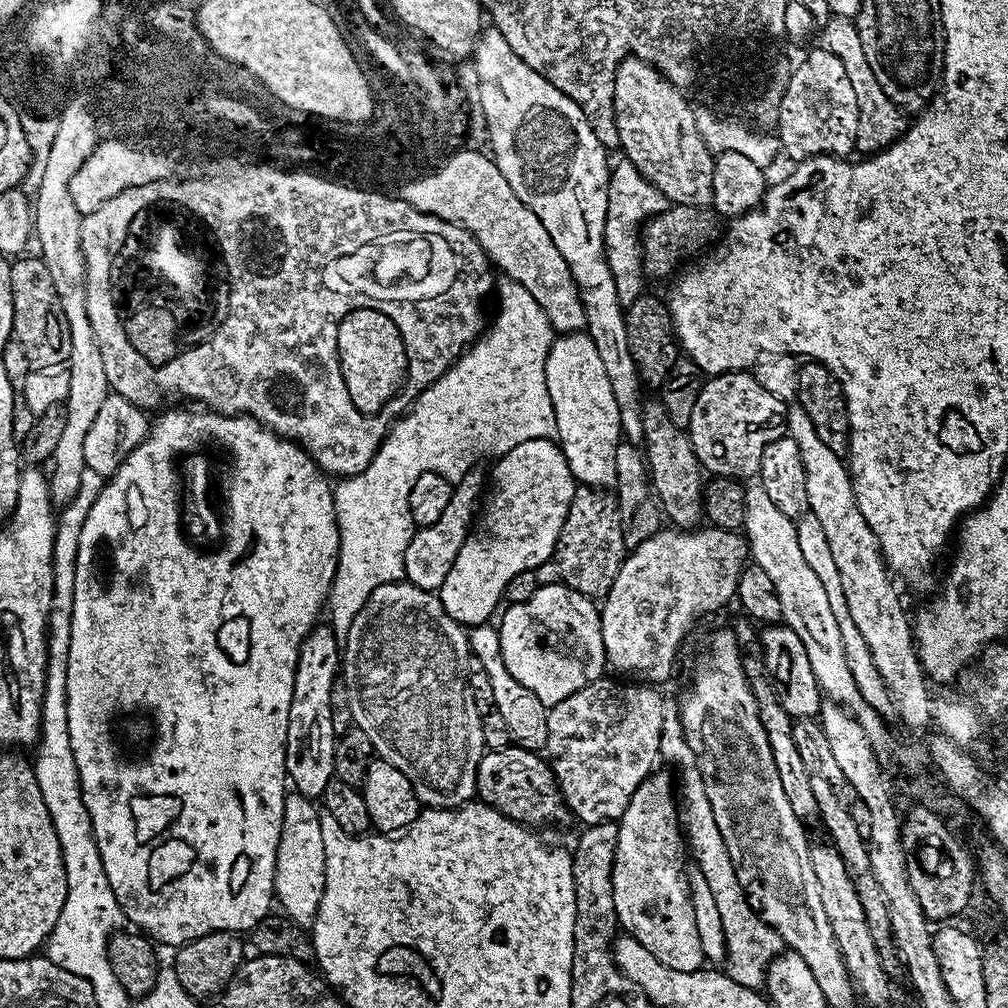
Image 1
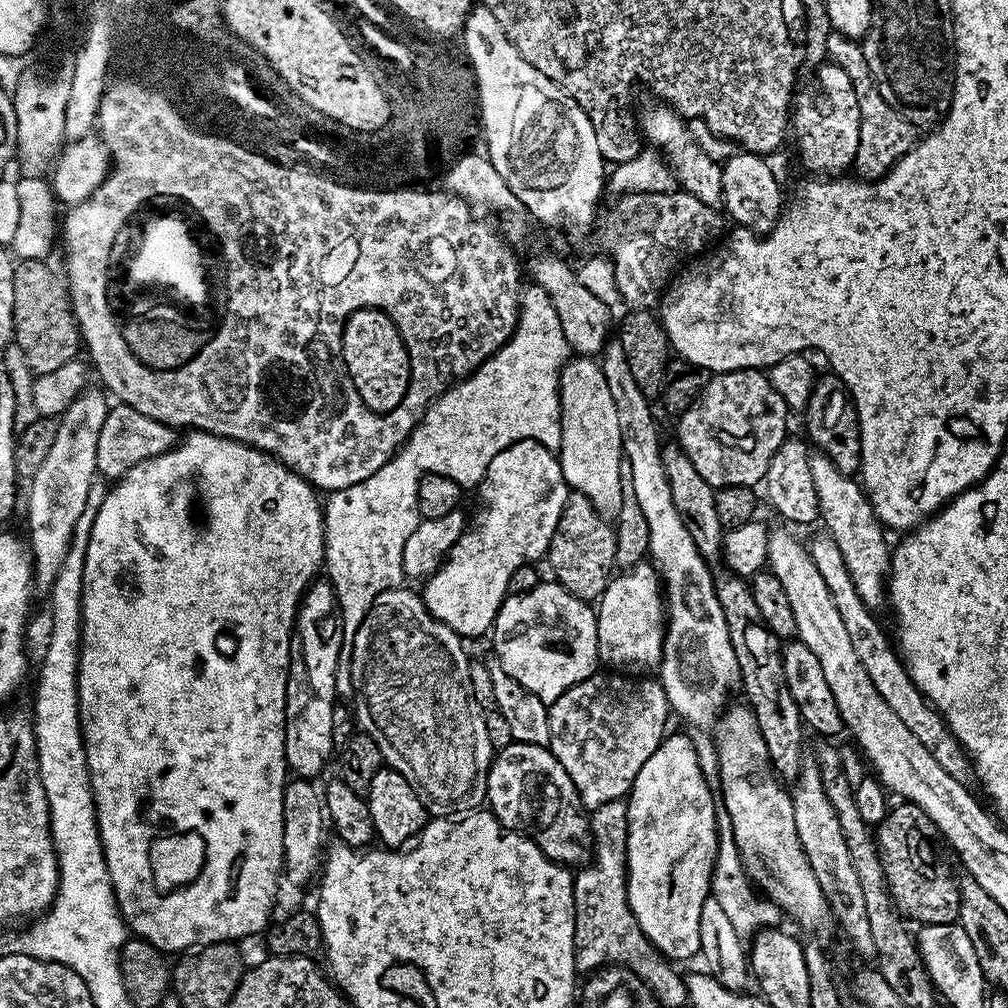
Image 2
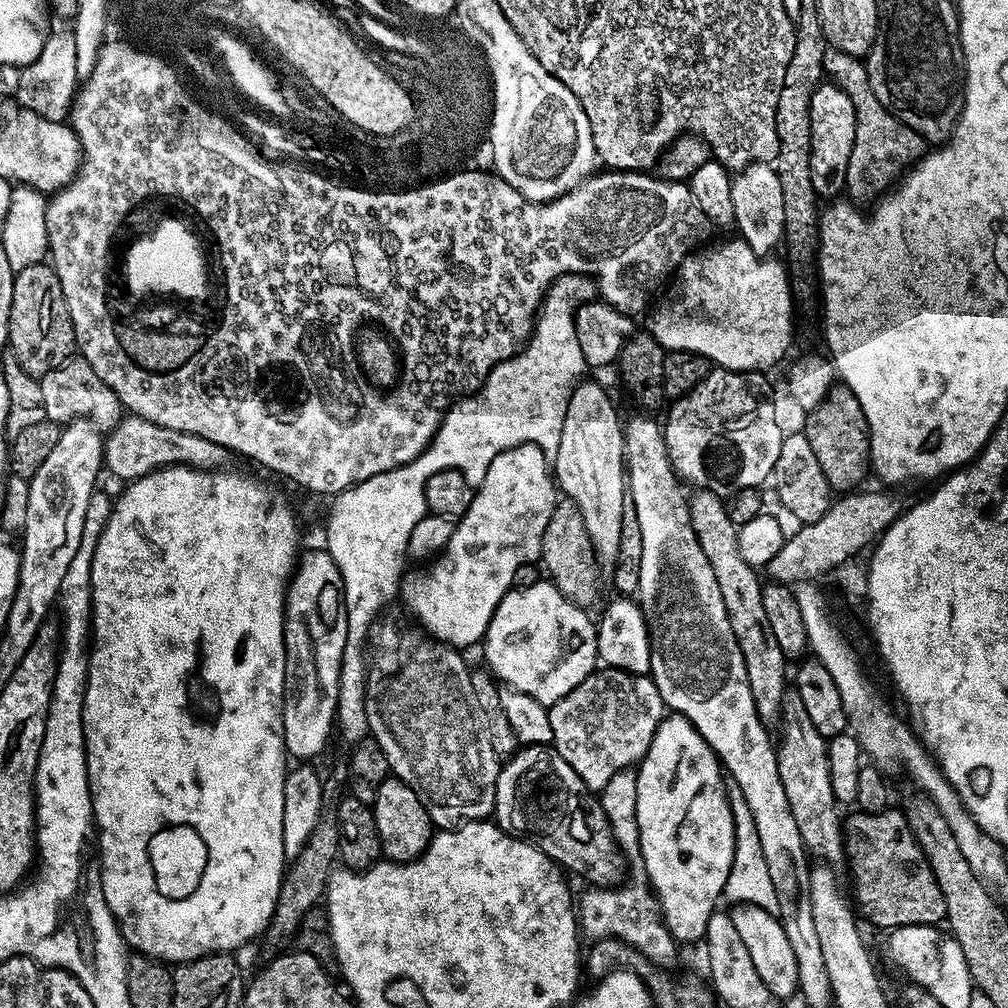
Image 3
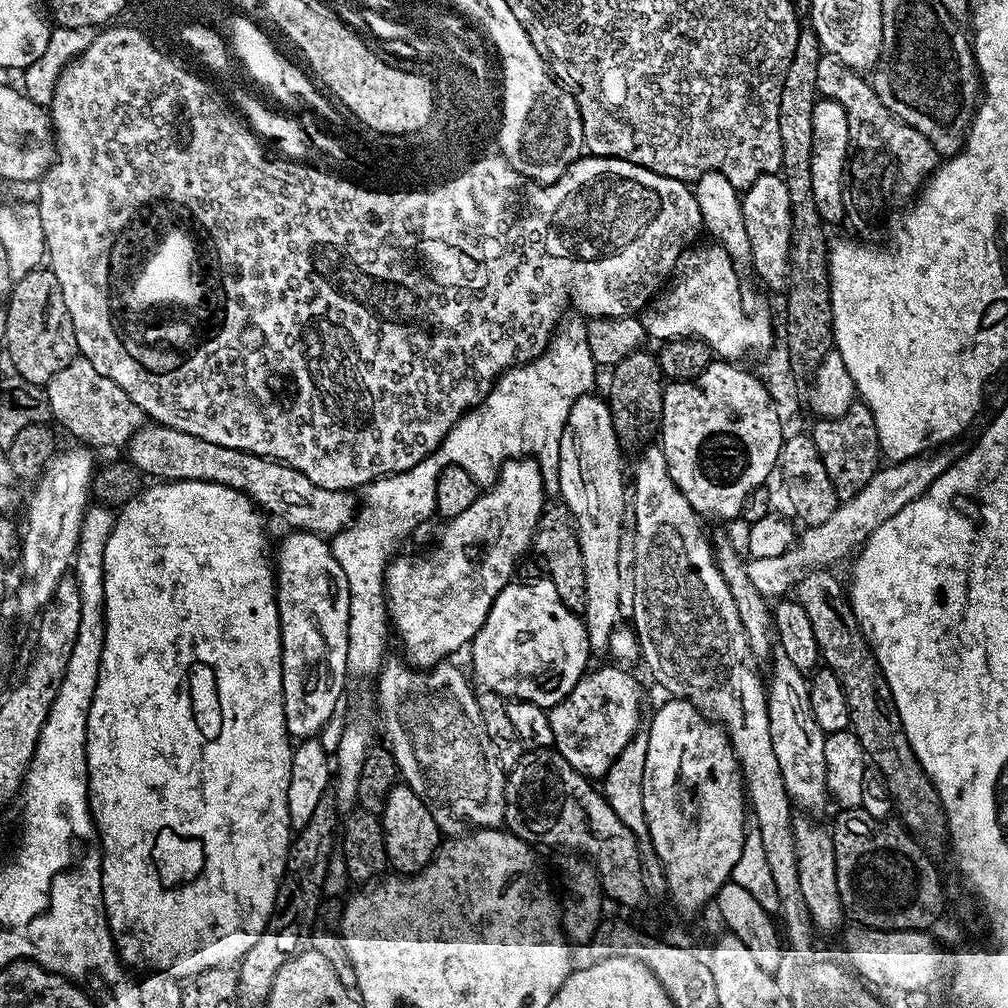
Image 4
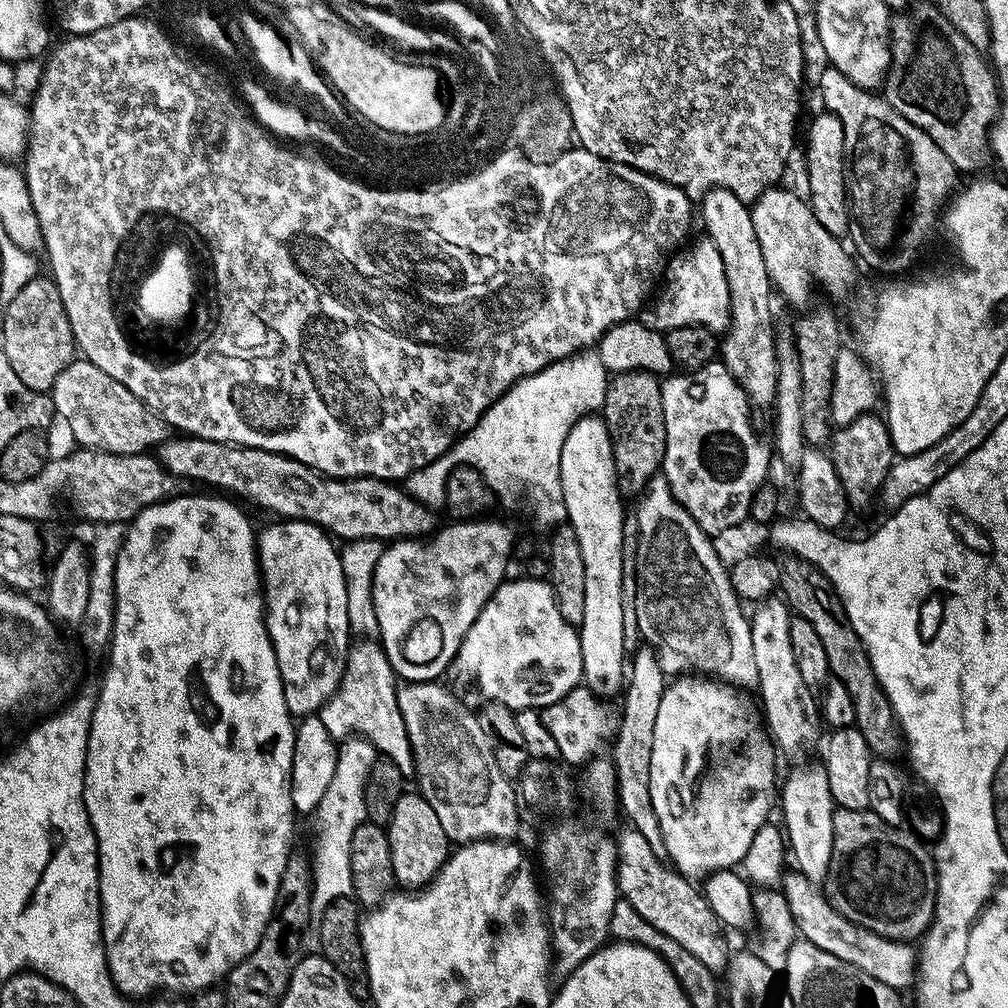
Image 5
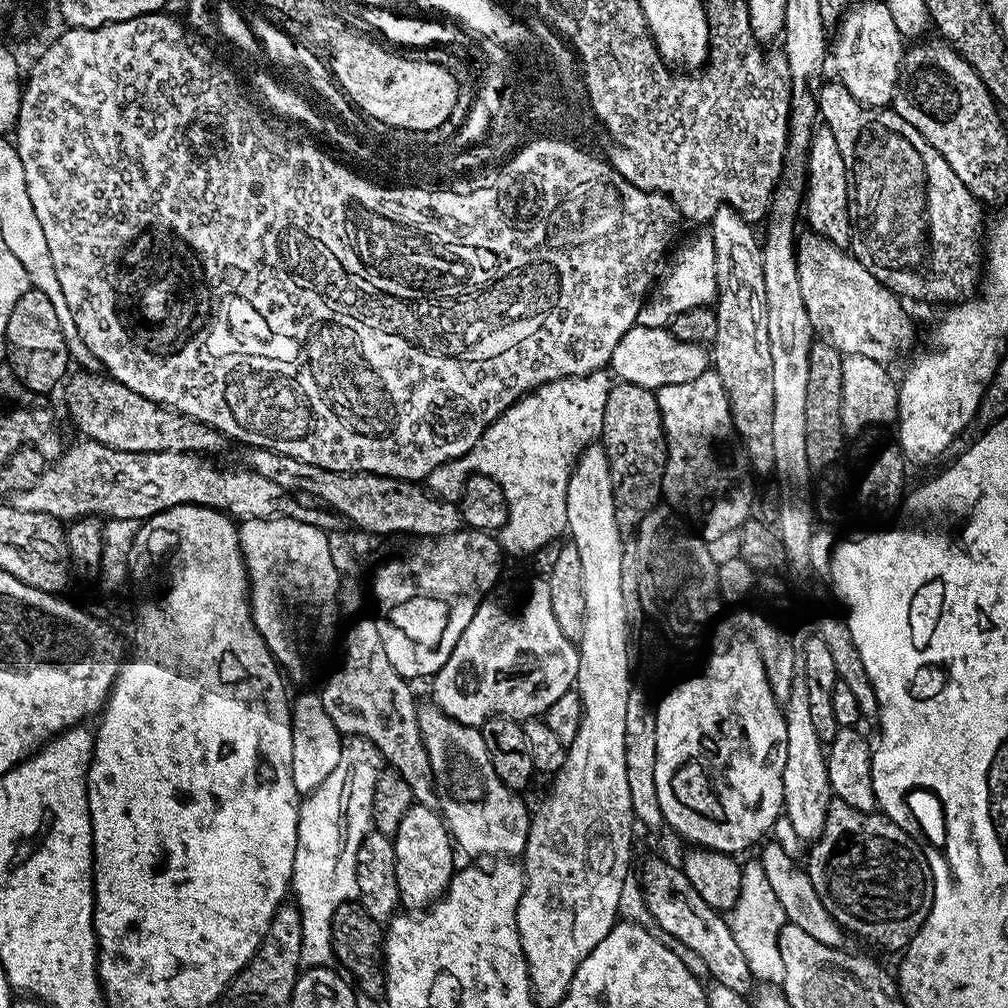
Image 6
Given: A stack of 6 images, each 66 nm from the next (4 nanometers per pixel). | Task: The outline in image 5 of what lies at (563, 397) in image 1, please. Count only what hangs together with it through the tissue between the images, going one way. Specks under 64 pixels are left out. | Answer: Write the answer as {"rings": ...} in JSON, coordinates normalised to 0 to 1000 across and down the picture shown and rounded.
{"rings":[[[594,412],[575,414],[562,431],[562,438],[556,451],[556,473],[560,483],[560,497],[563,507],[563,519],[566,520],[577,542],[577,558],[581,562],[581,609],[573,620],[575,644],[577,645],[578,678],[595,692],[604,692],[616,686],[621,679],[621,651],[619,655],[619,620],[617,609],[617,528],[621,509],[620,497],[611,481],[611,463],[605,431]]]}

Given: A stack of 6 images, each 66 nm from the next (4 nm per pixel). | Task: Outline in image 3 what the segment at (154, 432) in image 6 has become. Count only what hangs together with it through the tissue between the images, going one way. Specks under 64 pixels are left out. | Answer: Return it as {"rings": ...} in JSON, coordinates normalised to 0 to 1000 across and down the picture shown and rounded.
{"rings":[[[72,355],[50,367],[45,373],[39,374],[42,383],[42,400],[46,403],[46,414],[61,423],[67,422],[71,417],[85,415],[100,427],[110,427],[121,416],[119,396],[105,383],[97,372],[93,371],[89,360],[80,355]]]}

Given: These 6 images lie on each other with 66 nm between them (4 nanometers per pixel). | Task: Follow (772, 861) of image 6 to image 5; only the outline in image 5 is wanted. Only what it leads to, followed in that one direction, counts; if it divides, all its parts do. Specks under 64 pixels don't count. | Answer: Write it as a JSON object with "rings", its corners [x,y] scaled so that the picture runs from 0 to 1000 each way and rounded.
{"rings":[[[789,863],[775,870],[774,883],[781,893],[791,926],[797,932],[837,954],[843,954],[845,958],[884,980],[896,982],[906,977],[911,950],[908,941],[902,936],[875,931],[866,924],[843,916],[838,909],[825,901],[820,890],[809,878]]]}

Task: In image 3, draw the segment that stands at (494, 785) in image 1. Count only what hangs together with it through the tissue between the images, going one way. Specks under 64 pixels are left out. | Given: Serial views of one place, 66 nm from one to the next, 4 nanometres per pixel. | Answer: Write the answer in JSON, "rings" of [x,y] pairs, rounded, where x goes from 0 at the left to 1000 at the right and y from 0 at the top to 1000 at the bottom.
{"rings":[[[525,738],[499,758],[500,763],[490,770],[492,818],[517,833],[531,835],[535,845],[541,845],[557,862],[580,869],[584,878],[614,878],[617,846],[607,830],[607,821],[594,793],[589,792],[565,757],[548,740]]]}

